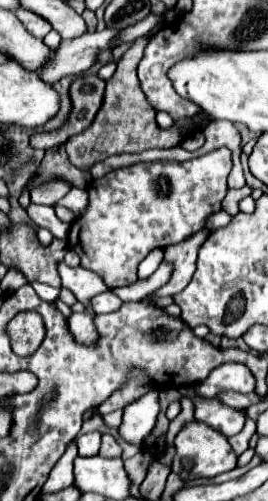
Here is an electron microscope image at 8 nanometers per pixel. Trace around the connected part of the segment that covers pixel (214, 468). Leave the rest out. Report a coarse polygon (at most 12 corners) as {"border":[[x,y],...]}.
{"border":[[204,423],[174,439],[172,471],[216,477],[236,467],[228,439]]}

